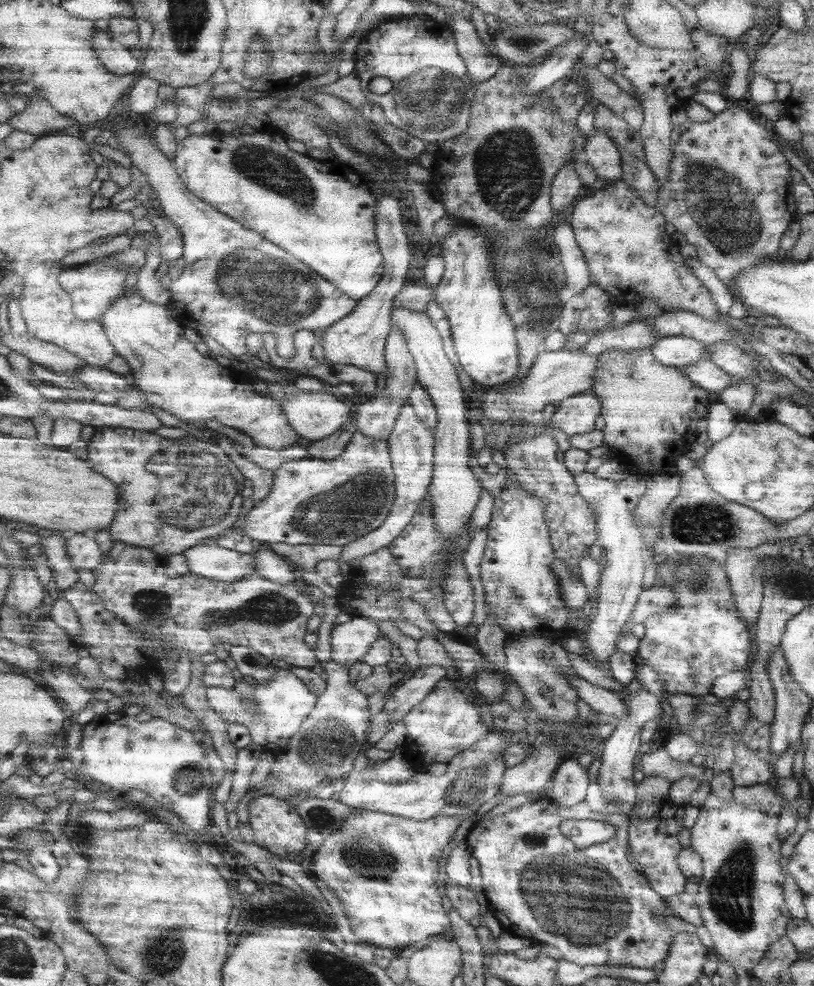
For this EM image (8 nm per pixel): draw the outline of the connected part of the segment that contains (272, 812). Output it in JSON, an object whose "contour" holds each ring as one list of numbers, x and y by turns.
{"contour":[[263,795,253,798,246,805,248,805,249,824,253,830,256,845,259,844,281,859,291,860,293,856,301,857,307,844,310,828,289,800,285,801,272,795]]}

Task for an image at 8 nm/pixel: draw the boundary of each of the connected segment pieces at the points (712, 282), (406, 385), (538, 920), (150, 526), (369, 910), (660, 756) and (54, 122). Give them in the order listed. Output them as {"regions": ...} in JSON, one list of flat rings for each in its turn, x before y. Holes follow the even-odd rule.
{"regions":[[[686,258,683,263,691,270,691,273,701,281,701,284,707,289,711,300,714,302,716,311,718,313,727,313,731,303,734,301,731,294,728,293,728,288,717,280,717,276,707,268,703,266,696,258]],[[397,327,392,329,387,339,386,359,388,372,385,388,372,396,369,401,361,405,356,405,356,416,353,426,354,429,358,430,360,433,365,433,367,436,379,440,387,440,391,436,399,413,408,402,410,394,413,392,413,389,415,389,418,380,416,362,409,350,407,337,405,333]],[[536,796,532,801,529,801,529,803,523,803,518,808,513,808,505,814,497,815,497,817,492,818,484,818,476,822,467,833,466,842,470,846,473,857,477,859,480,866,483,894,487,898,489,910,499,920,503,931,512,933,518,937,523,937,524,939,533,938,533,940,537,940,537,942,545,942,545,944,557,948,561,953,561,956,563,956,563,960,579,965,599,965,608,962,609,964,614,964,614,966,653,968,657,962,661,962,661,960,664,960,666,957,667,951,669,950,669,943,675,934,678,932,689,932,690,934,694,934,695,927,681,919,675,920,673,915,667,916,667,908,665,908,666,903,663,904,663,902,661,902,662,898,659,898,659,895,651,890,651,887,644,876,631,868,631,864,629,864,629,860,627,860,628,842,626,834,628,817,626,815,617,812,613,815,608,815,606,821,614,825,614,836,605,842,591,844,591,846,586,846,583,849,578,849,570,840,567,840,558,829,559,823,562,820,589,820,589,818,593,818,593,815,594,812,591,812,587,808,584,800,573,806,562,807,544,801],[651,908,660,910,660,916,658,916,658,918,652,918,652,912,650,912]],[[123,427,98,428,96,435,85,445,86,459,97,472,103,473,103,476,106,476,113,483,119,485,120,507,118,508,118,516,116,516,115,522,111,524,110,528,110,535,114,542,122,542,123,544,130,544,139,548,151,548,153,552,167,559,174,554,181,554,194,546,203,544,202,540,217,536,222,532,226,532,228,528,231,528,240,517,240,514,237,513,237,508,241,501,241,496,243,496,243,482,245,482,245,477,242,471,236,467,234,460,231,460,224,449,217,443,218,439,215,436,209,436,208,439,203,440,190,437,164,439,157,434,139,429]],[[367,808,352,809,354,812,343,823,341,830,325,838,324,843,313,856,312,867,314,876,339,896,342,907,351,920,350,924,353,924,352,932,357,936,369,936,369,938,359,938,359,942,379,948,389,948,398,953,407,946,414,949,427,945,429,941,439,938,444,932,452,930,450,915,443,908,443,900,437,887,439,868,441,868,439,858,443,856,443,850,453,840,461,822,469,818,472,813,463,816,441,815,418,821]],[[660,746,649,754,642,754,638,758,638,770,643,776,663,777,671,783,679,782,680,778,689,777,693,782,709,782,711,780,711,770,705,767,697,767,689,762,676,762,667,756,666,750]],[[37,100,19,115,13,115,6,123,15,130,33,134,38,138,78,124,73,117,67,117,46,102]]]}

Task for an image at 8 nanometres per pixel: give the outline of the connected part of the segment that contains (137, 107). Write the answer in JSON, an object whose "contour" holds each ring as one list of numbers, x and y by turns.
{"contour":[[140,76,137,78,133,88,128,92,128,106,134,116,149,115,161,104,158,97,161,85,158,80,149,77]]}

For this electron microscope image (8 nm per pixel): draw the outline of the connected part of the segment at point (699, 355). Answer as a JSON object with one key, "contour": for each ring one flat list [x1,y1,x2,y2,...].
{"contour":[[661,336,649,350,659,364,680,370,706,358,705,345,680,336]]}

